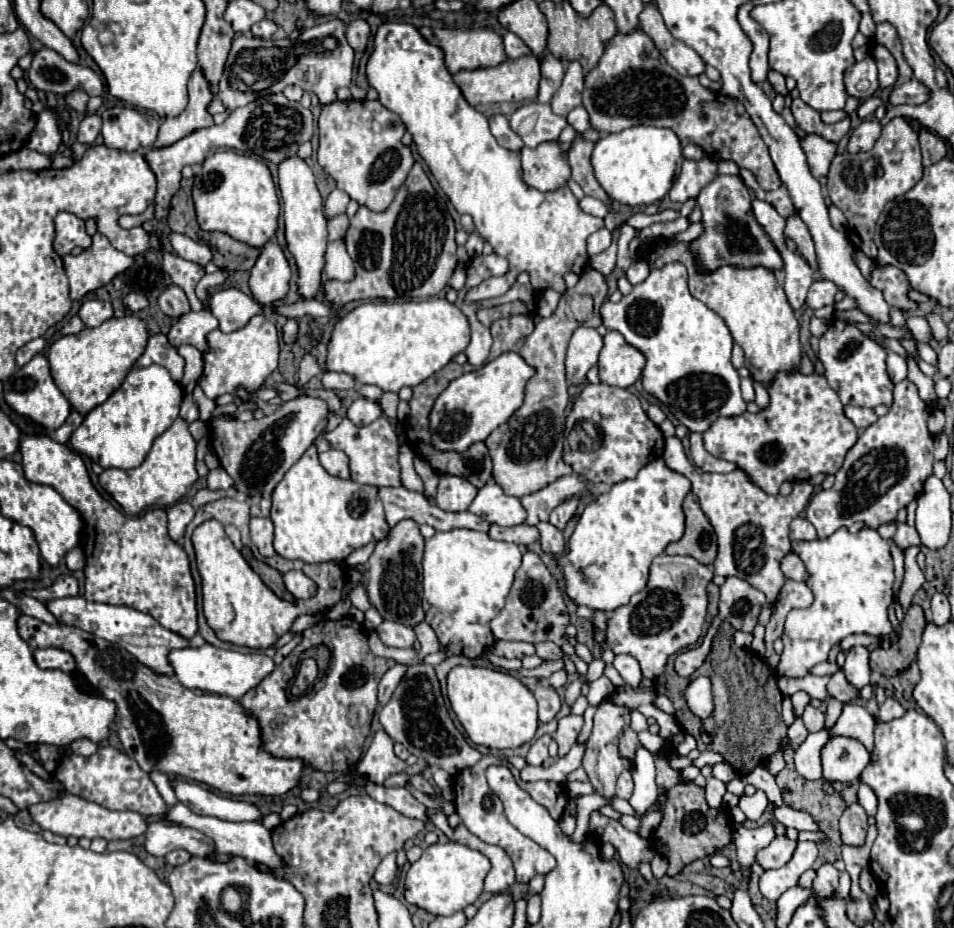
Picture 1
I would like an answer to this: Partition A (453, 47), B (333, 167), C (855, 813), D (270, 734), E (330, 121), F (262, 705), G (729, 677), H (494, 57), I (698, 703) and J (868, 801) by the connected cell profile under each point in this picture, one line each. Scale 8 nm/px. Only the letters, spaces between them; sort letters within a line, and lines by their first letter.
A H
B E
C
D F
G
I
J

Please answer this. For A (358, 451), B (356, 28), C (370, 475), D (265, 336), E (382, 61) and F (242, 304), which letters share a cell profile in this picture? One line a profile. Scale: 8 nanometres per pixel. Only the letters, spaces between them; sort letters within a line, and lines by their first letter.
A C
B
D
E
F

